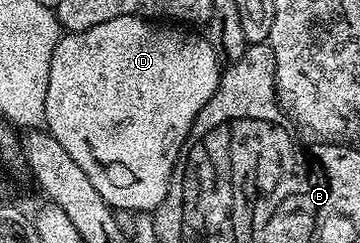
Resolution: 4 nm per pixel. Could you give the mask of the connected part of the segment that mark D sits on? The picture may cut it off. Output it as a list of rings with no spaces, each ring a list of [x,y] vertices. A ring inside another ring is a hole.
[[[118,16],[109,18],[109,22],[101,22],[89,30],[80,32],[68,32],[60,35],[57,46],[53,50],[53,58],[49,62],[49,86],[45,90],[45,125],[46,131],[51,133],[61,146],[65,146],[65,154],[85,170],[89,182],[93,182],[95,195],[104,204],[110,204],[112,209],[136,212],[152,212],[159,207],[159,203],[165,198],[167,187],[171,181],[171,171],[175,169],[179,161],[179,152],[187,141],[189,130],[197,118],[197,114],[213,98],[213,94],[219,85],[221,75],[221,61],[219,55],[213,50],[211,41],[206,35],[194,36],[194,31],[184,30],[179,26],[168,26],[163,22],[152,22],[141,16]]]

